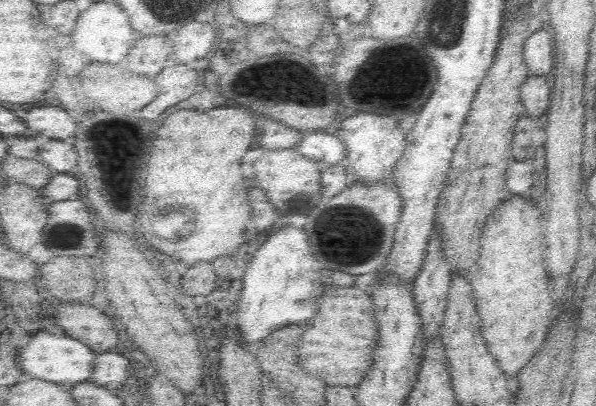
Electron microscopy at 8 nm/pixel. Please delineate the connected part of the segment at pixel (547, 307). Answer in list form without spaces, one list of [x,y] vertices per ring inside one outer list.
[[[517,195],[507,196],[505,203],[487,218],[481,239],[481,259],[467,281],[473,289],[485,345],[507,378],[517,377],[523,365],[535,357],[553,319],[553,287],[545,277],[537,239],[541,231],[539,219],[541,213],[531,203]]]

